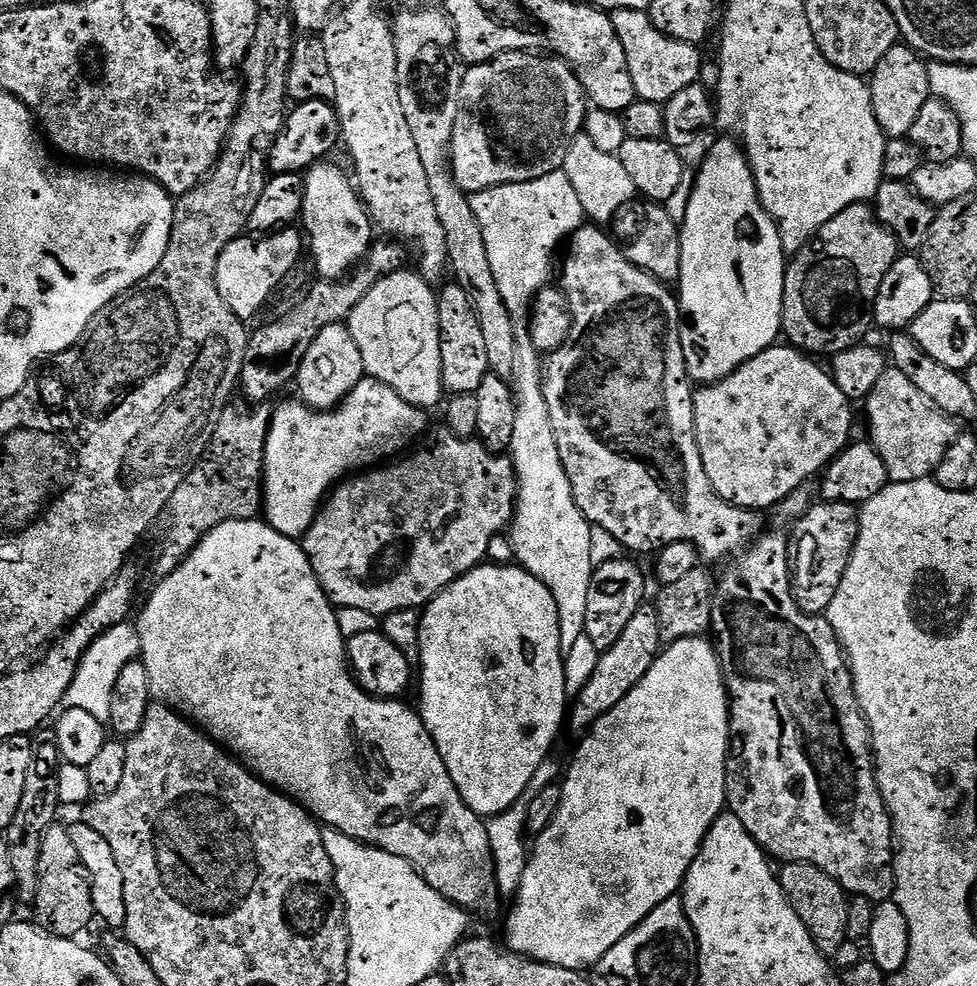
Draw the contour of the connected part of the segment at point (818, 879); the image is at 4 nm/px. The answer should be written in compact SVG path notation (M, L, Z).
M785 863L781 868L784 869L779 869L778 879L790 906L794 906L806 930L810 930L821 954L834 958L838 954L838 946L842 946L842 942L849 939L846 934L849 893L844 891L844 887L837 880L830 878L830 874L813 864Z

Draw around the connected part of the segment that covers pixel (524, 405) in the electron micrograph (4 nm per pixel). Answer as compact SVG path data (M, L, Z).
M521 351L518 356L518 379L514 391L518 401L514 418L514 438L510 455L512 465L516 467L516 515L510 525L510 539L513 546L515 563L525 568L534 578L538 578L554 594L554 602L558 606L558 638L560 652L568 656L570 650L581 647L586 630L586 597L590 594L590 582L594 565L590 562L590 534L593 527L588 519L578 510L578 502L574 502L574 494L570 486L570 478L566 478L566 470L562 466L562 458L558 454L558 442L554 438L554 430L550 422L550 410L544 397L542 383L542 364L535 351Z

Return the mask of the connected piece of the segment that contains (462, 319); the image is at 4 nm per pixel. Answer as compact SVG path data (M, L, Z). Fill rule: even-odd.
M448 283L443 285L444 289L439 289L436 301L438 326L440 327L440 349L442 350L442 382L445 393L452 396L475 394L478 386L482 386L482 378L490 375L486 341L468 292L458 283Z

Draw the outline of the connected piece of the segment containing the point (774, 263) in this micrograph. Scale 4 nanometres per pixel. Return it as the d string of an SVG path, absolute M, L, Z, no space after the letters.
M735 139L733 140L720 140L709 150L708 157L705 158L704 165L700 168L700 173L695 173L690 202L686 206L686 214L680 224L680 241L682 242L682 270L678 281L678 303L682 317L680 341L682 342L682 354L686 362L688 379L700 386L717 384L720 380L726 379L738 366L742 366L750 358L754 358L766 349L773 347L779 341L776 339L781 339L782 336L786 253L782 246L778 226L762 206L756 185L756 175L752 173L752 167L748 165L748 158L744 154L743 147Z

